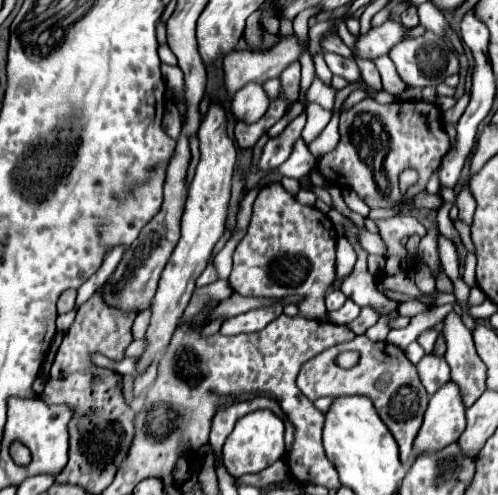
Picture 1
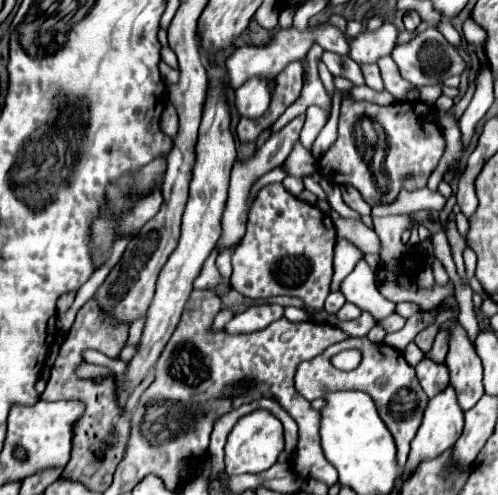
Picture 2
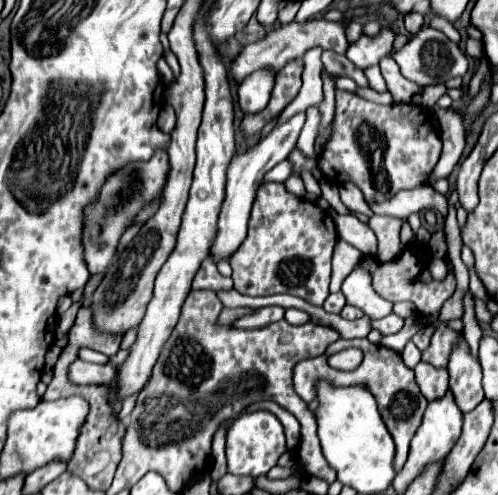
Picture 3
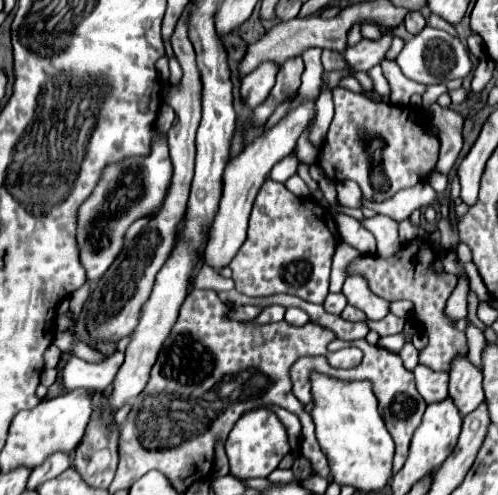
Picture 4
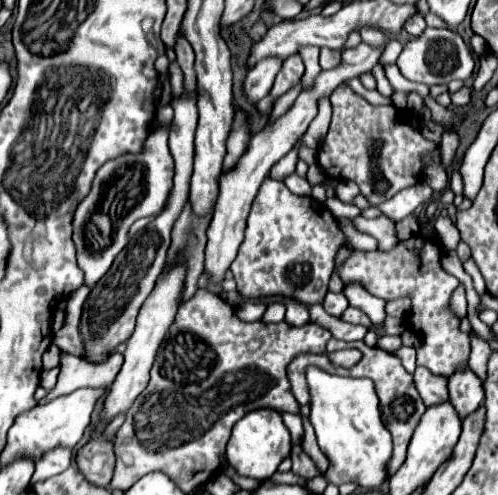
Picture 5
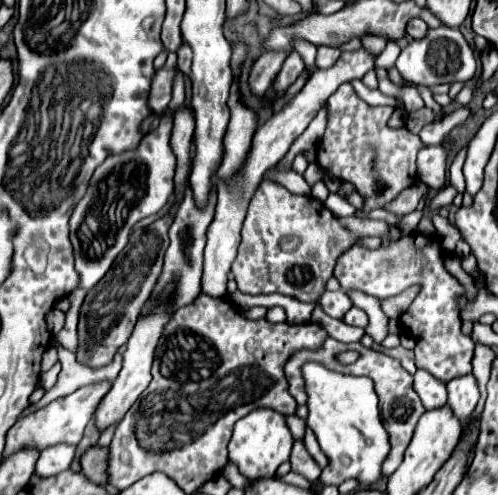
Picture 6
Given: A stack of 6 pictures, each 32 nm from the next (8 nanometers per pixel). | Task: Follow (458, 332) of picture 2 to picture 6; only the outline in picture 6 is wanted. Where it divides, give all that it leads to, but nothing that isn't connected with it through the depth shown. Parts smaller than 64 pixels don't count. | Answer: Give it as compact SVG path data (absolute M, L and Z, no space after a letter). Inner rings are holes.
M472 374L462 376L462 378L454 378L452 382L446 384L446 390L448 390L448 402L446 404L450 406L452 414L456 414L460 422L470 418L472 410L478 404L478 398L480 398L476 378Z

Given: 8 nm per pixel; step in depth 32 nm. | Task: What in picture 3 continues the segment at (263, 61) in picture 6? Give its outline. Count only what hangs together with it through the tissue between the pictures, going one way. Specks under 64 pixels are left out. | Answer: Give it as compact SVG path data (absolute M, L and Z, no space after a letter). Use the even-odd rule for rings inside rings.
M264 68L242 80L242 84L238 88L238 98L240 98L240 108L244 112L254 114L254 112L266 108L266 104L270 100L270 92L274 88L274 76L276 76L276 72L272 72L270 68Z

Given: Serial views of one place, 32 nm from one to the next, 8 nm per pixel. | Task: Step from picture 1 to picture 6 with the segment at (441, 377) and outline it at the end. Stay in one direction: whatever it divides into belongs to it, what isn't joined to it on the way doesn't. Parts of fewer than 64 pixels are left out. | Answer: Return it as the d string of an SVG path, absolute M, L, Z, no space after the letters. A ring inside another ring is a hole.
M418 370L414 374L414 390L426 410L436 410L446 404L446 384L440 384L440 380L424 370Z

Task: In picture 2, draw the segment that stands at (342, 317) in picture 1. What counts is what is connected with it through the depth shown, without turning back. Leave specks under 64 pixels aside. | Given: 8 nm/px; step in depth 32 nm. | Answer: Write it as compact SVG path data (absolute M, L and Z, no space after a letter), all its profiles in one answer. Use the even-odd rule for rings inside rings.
M346 302L344 306L342 306L342 310L336 314L340 320L354 320L354 318L358 318L362 314L362 310L358 308L358 306L354 306L354 304L350 304L350 302Z

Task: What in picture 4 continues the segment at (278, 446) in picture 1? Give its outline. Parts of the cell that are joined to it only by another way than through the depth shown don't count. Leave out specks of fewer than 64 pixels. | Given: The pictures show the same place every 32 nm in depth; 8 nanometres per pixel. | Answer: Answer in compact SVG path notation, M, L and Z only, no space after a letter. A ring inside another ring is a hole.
M258 408L252 412L246 412L232 428L228 440L226 440L226 454L230 460L230 472L238 478L268 478L270 472L274 472L280 464L280 460L290 452L288 444L288 432L280 418L268 410Z

